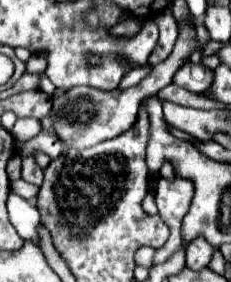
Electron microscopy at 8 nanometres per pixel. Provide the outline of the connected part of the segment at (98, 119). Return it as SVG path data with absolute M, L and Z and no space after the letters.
M181 24L179 26L179 38L177 44L171 52L171 56L157 64L153 68L153 72L143 78L137 86L131 88L115 88L115 90L97 90L97 88L89 88L89 86L73 86L69 90L65 90L63 94L53 98L53 108L51 108L51 120L53 120L53 130L55 136L73 150L83 150L89 148L93 144L99 144L103 140L115 138L115 134L125 132L127 128L131 128L131 124L135 122L137 116L137 108L139 102L151 94L157 94L163 86L167 86L175 74L175 70L179 70L183 66L183 60L193 52L195 48L195 26L189 24Z

